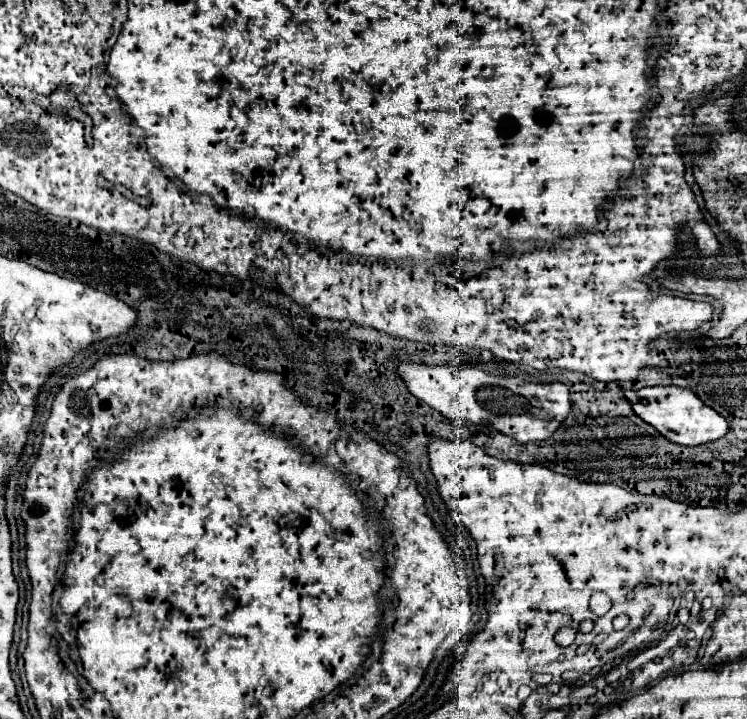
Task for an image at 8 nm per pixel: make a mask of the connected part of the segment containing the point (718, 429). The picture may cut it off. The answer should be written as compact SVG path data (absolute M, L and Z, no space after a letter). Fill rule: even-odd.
M644 387L640 391L626 391L626 399L630 401L634 413L650 423L662 437L678 445L704 445L716 439L722 439L730 433L728 421L704 405L690 389L682 387Z

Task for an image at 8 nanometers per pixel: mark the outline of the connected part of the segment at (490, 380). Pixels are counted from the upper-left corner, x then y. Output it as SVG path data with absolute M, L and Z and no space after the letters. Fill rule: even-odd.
M402 363L398 365L398 373L412 395L440 411L444 417L492 425L496 431L516 439L518 443L548 439L562 425L572 407L568 387L564 383L536 385L516 377L492 377L474 367L458 369L418 363Z

